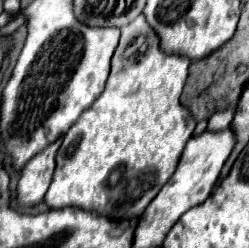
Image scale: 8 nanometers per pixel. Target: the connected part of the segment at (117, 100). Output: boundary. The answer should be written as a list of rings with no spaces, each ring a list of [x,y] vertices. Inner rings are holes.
[[[138,16],[134,22],[122,28],[122,38],[112,56],[112,70],[104,92],[66,132],[56,154],[54,178],[44,198],[48,208],[76,206],[96,212],[108,220],[134,220],[144,212],[144,208],[174,174],[178,158],[196,126],[190,112],[180,104],[188,66],[188,58],[160,52],[158,36],[152,32],[152,28],[148,28],[144,16]]]

